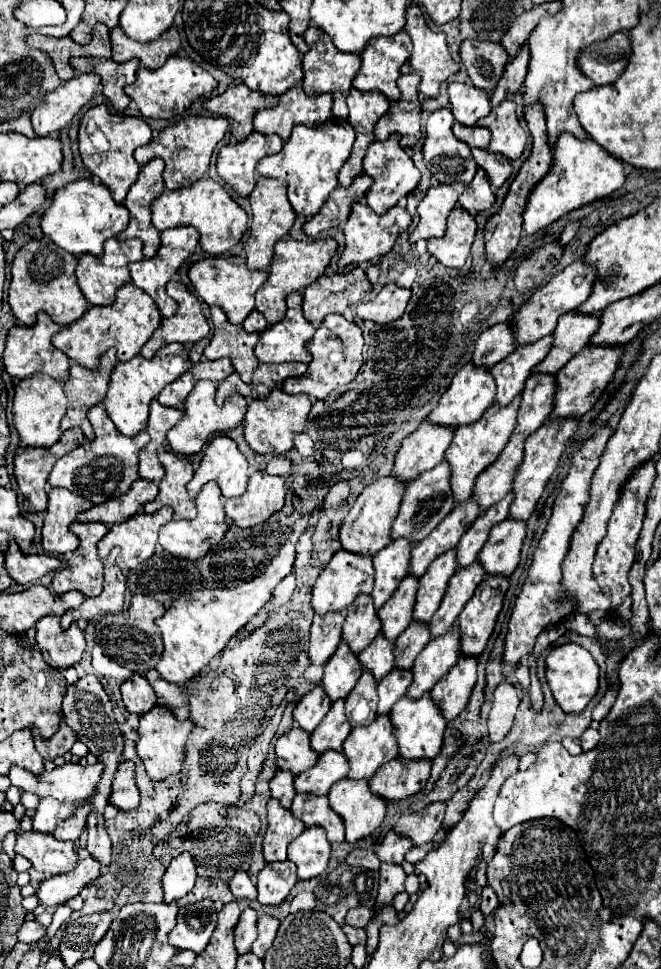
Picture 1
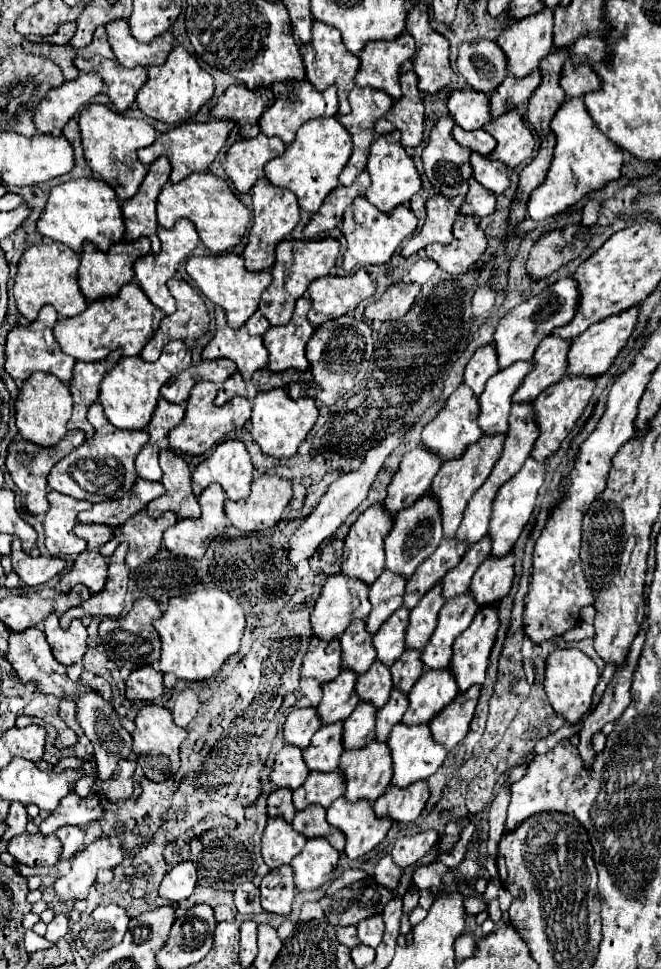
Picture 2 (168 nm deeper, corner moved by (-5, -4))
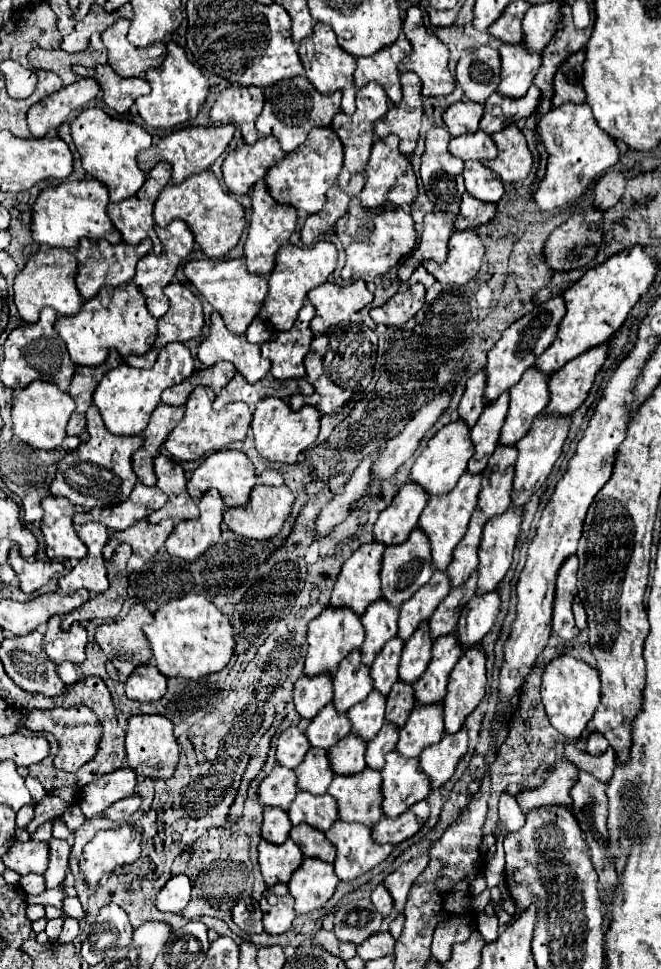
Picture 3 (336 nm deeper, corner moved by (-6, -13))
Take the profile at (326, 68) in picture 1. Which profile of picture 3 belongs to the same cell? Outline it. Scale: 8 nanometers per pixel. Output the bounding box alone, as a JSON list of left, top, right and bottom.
[298,23,356,115]

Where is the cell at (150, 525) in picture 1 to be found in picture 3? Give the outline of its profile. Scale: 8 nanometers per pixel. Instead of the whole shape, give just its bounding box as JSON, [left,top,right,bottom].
[118,519,174,571]

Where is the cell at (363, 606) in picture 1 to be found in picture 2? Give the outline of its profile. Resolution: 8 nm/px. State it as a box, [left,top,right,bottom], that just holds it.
[339,622,375,674]

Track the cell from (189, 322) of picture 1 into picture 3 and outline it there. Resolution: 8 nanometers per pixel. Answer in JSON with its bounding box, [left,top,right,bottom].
[124,283,204,369]

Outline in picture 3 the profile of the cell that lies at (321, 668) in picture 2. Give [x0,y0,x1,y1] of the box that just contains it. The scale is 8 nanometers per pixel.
[294,675,334,719]

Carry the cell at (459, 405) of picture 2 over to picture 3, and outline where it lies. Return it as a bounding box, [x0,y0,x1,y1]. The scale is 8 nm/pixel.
[410,419,474,495]

